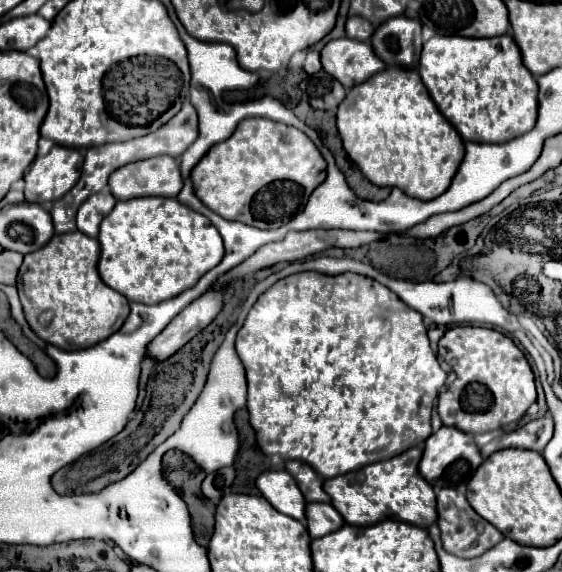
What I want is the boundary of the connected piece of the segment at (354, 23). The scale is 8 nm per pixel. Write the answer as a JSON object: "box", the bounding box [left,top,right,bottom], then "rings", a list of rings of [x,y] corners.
{"box":[346,16,374,42],"rings":[[[350,16],[350,18],[346,20],[346,36],[348,36],[348,38],[366,42],[366,40],[370,40],[372,34],[374,34],[374,26],[372,26],[368,20],[364,20],[364,18],[360,18],[360,16]]]}

